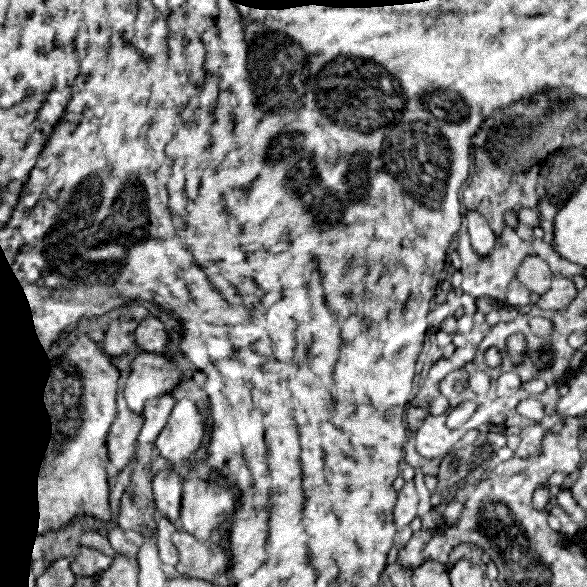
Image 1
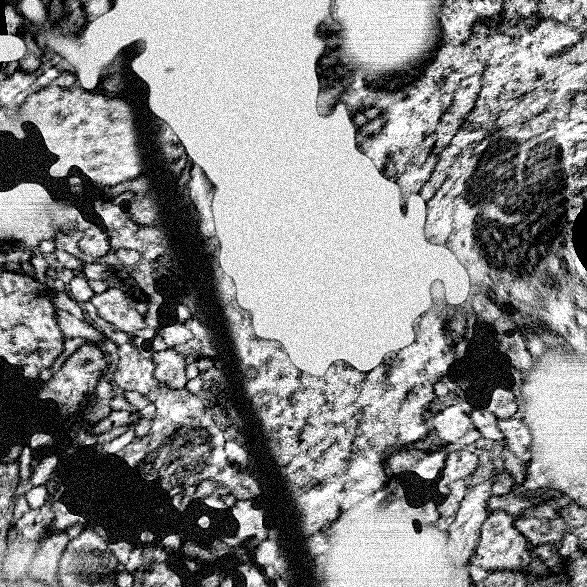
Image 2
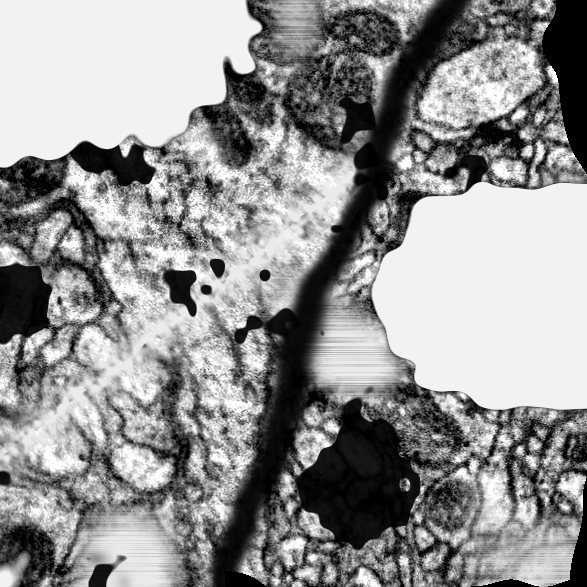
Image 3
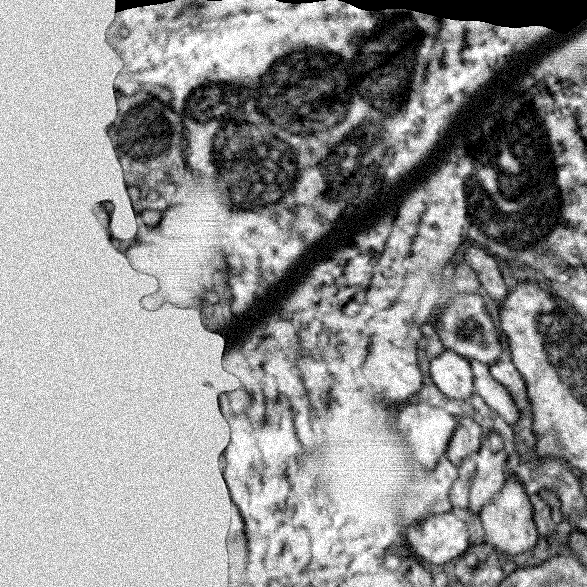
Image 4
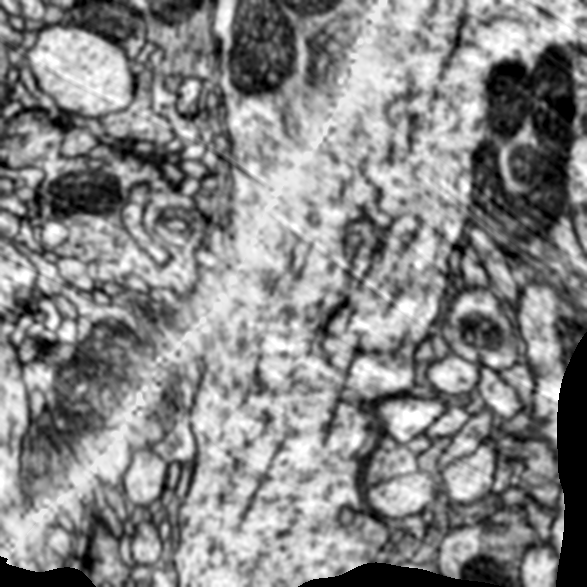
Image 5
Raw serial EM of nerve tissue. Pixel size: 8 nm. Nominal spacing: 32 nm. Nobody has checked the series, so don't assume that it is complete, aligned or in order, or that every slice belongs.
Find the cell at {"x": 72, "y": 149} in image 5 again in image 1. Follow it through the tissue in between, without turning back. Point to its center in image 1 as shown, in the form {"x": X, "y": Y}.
{"x": 562, "y": 293}

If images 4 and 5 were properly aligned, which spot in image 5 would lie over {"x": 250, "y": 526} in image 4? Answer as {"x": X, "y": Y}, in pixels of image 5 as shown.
{"x": 201, "y": 458}

